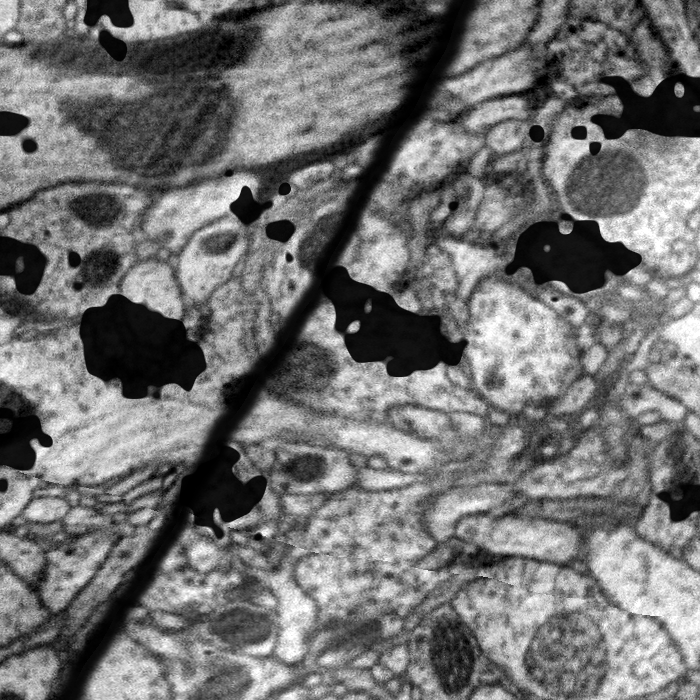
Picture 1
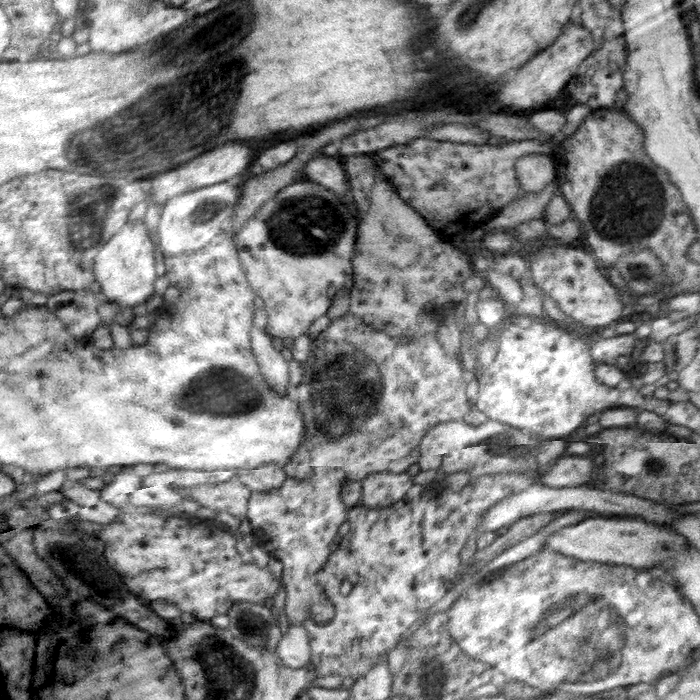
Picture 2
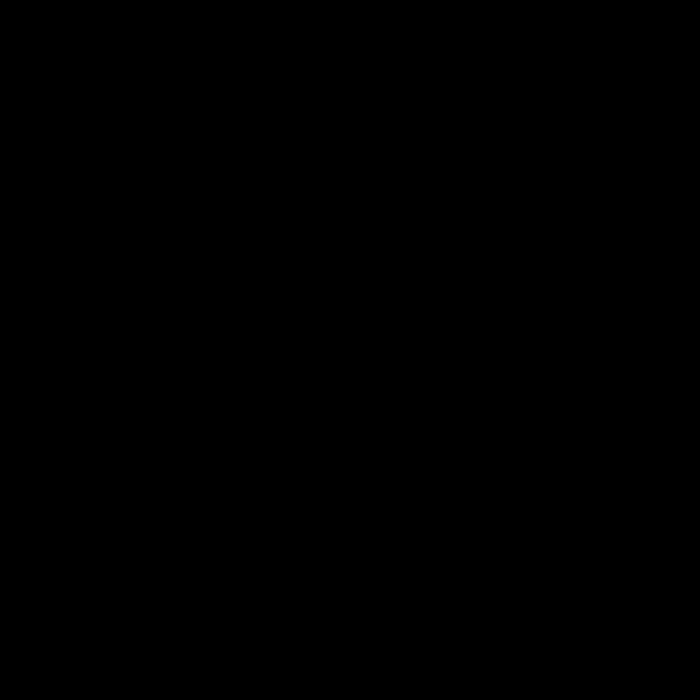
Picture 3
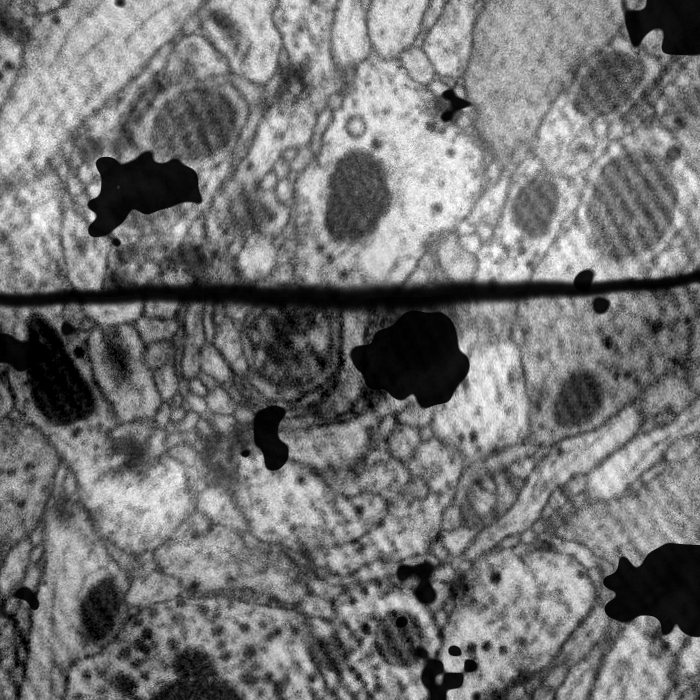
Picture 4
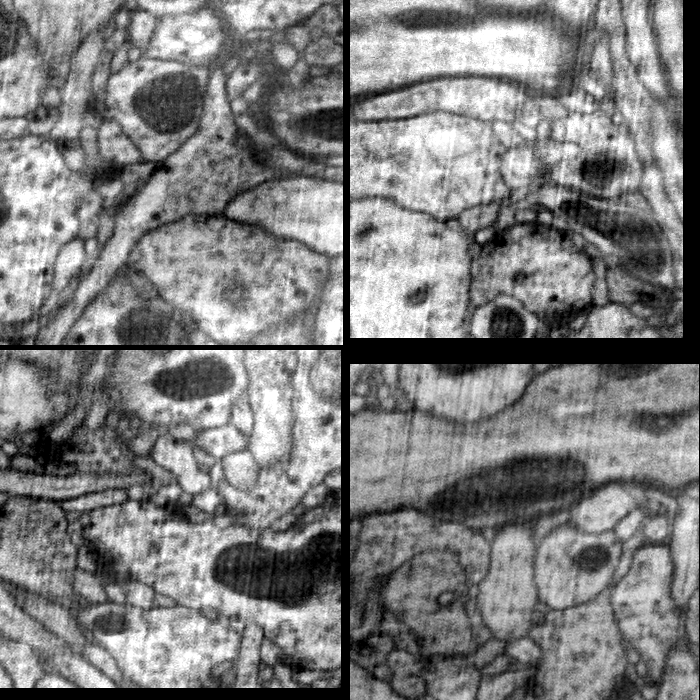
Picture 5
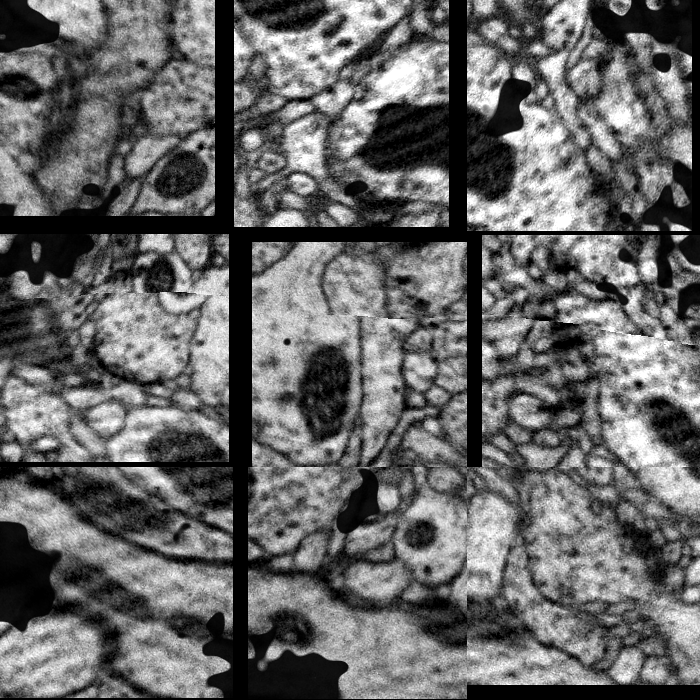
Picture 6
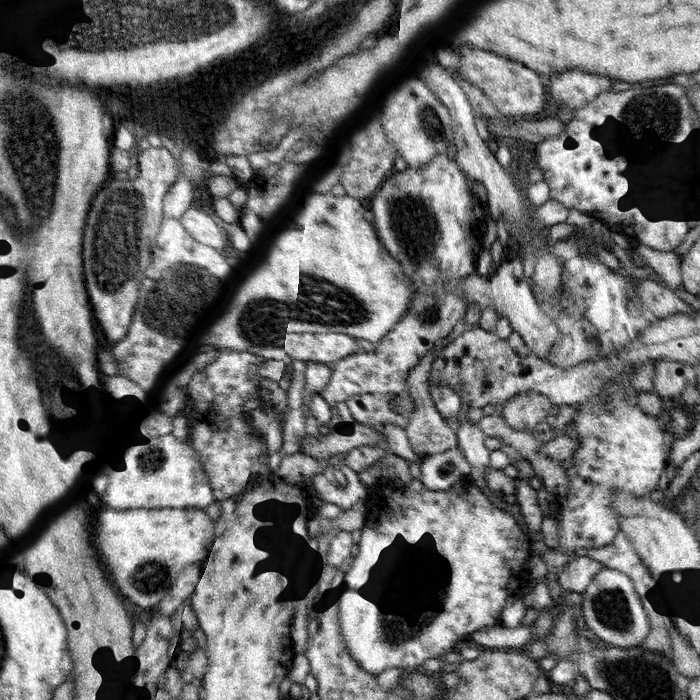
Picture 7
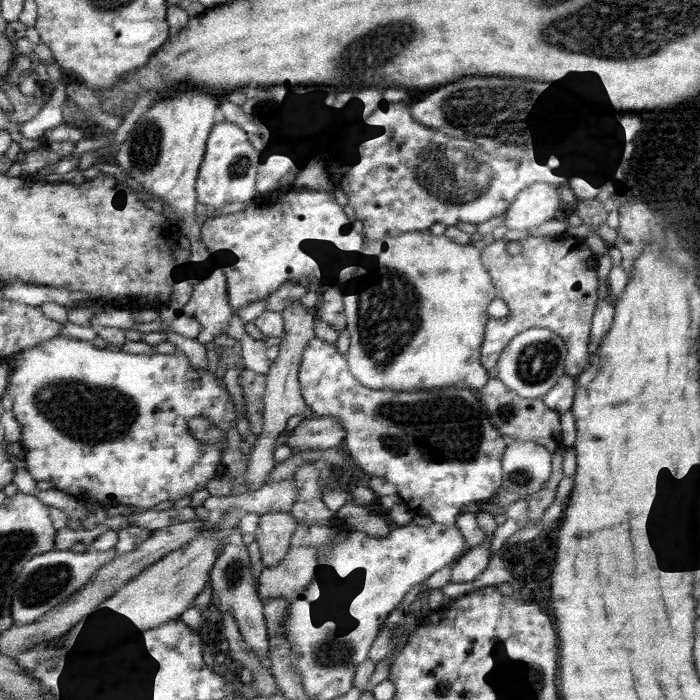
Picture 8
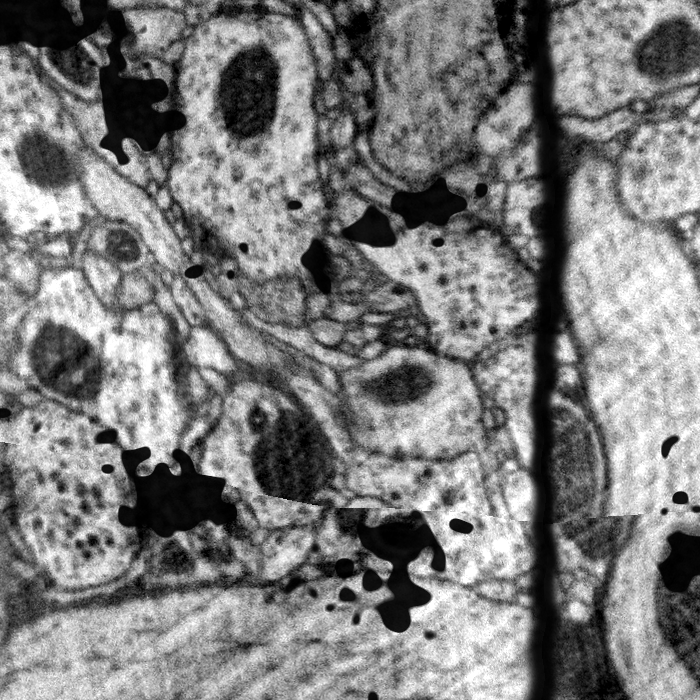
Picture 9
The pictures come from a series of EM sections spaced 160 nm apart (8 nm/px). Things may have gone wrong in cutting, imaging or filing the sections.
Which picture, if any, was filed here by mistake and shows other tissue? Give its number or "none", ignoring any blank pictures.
4

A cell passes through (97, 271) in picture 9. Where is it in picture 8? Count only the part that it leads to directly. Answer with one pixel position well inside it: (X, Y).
(291, 576)

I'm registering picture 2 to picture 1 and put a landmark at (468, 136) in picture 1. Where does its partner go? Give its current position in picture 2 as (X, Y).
(501, 159)

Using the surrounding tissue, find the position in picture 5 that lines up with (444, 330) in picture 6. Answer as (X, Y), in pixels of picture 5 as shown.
(280, 399)

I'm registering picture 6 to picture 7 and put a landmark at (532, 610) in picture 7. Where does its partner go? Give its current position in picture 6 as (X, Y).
(678, 325)

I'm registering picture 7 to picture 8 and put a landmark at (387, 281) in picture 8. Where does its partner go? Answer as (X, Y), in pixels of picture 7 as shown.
(260, 322)

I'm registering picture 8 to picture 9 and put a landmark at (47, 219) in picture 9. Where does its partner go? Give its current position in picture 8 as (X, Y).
(197, 649)

